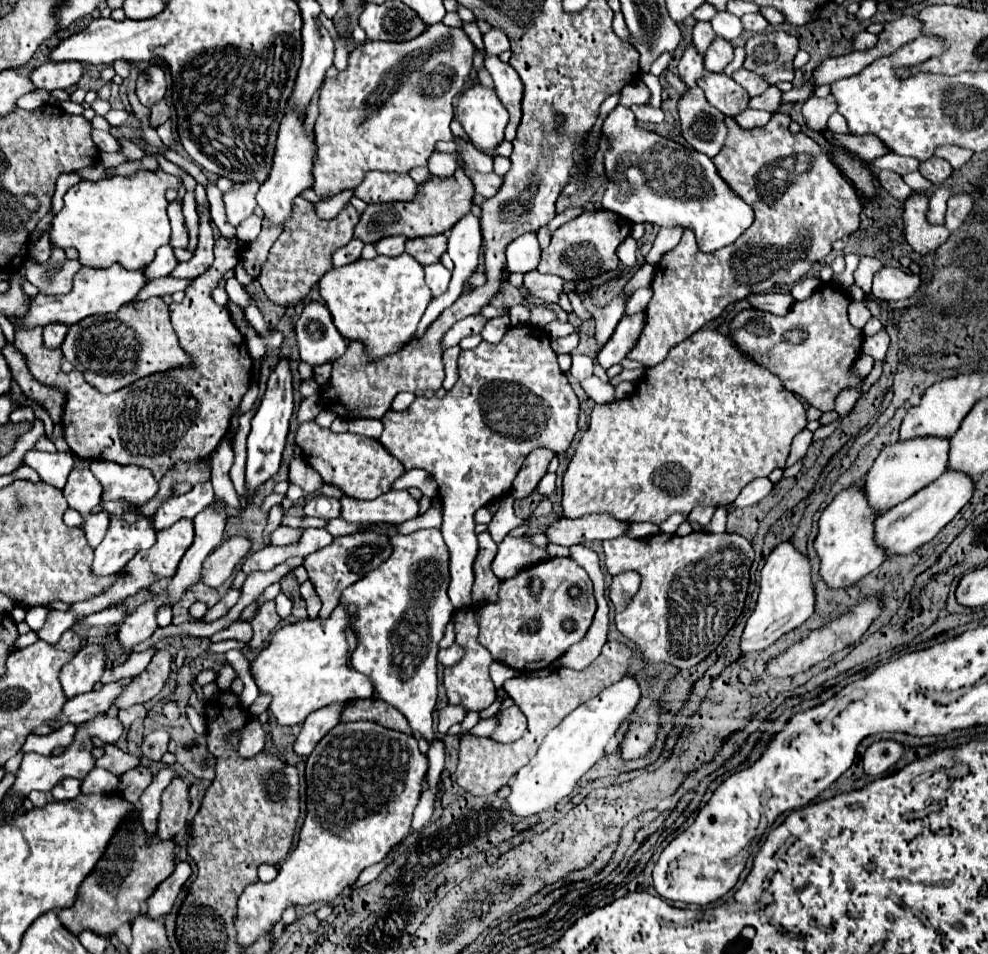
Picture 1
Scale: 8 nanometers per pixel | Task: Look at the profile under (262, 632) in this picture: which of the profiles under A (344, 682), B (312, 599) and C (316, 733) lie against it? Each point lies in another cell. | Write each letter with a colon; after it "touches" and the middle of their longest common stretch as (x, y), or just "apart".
A: touches (268, 639)
B: apart
C: apart

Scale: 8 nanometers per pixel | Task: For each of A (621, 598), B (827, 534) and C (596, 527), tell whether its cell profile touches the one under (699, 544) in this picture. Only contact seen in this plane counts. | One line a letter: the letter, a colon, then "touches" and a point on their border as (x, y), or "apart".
A: touches (635, 592)
B: apart
C: touches (613, 538)

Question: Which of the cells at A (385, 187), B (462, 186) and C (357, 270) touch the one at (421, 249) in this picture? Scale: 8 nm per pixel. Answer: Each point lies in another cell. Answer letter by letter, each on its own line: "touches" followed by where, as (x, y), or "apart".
A: apart
B: touches (426, 236)
C: touches (415, 259)

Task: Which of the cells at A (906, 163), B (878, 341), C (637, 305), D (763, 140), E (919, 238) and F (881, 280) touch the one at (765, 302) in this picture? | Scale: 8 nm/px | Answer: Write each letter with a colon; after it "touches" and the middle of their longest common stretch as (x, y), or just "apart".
A: apart
B: apart
C: apart
D: touches (758, 293)
E: apart
F: apart

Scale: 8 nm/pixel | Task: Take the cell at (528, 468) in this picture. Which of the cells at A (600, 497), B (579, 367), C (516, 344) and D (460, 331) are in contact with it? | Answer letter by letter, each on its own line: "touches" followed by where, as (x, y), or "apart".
A: apart
B: apart
C: touches (524, 461)
D: apart

